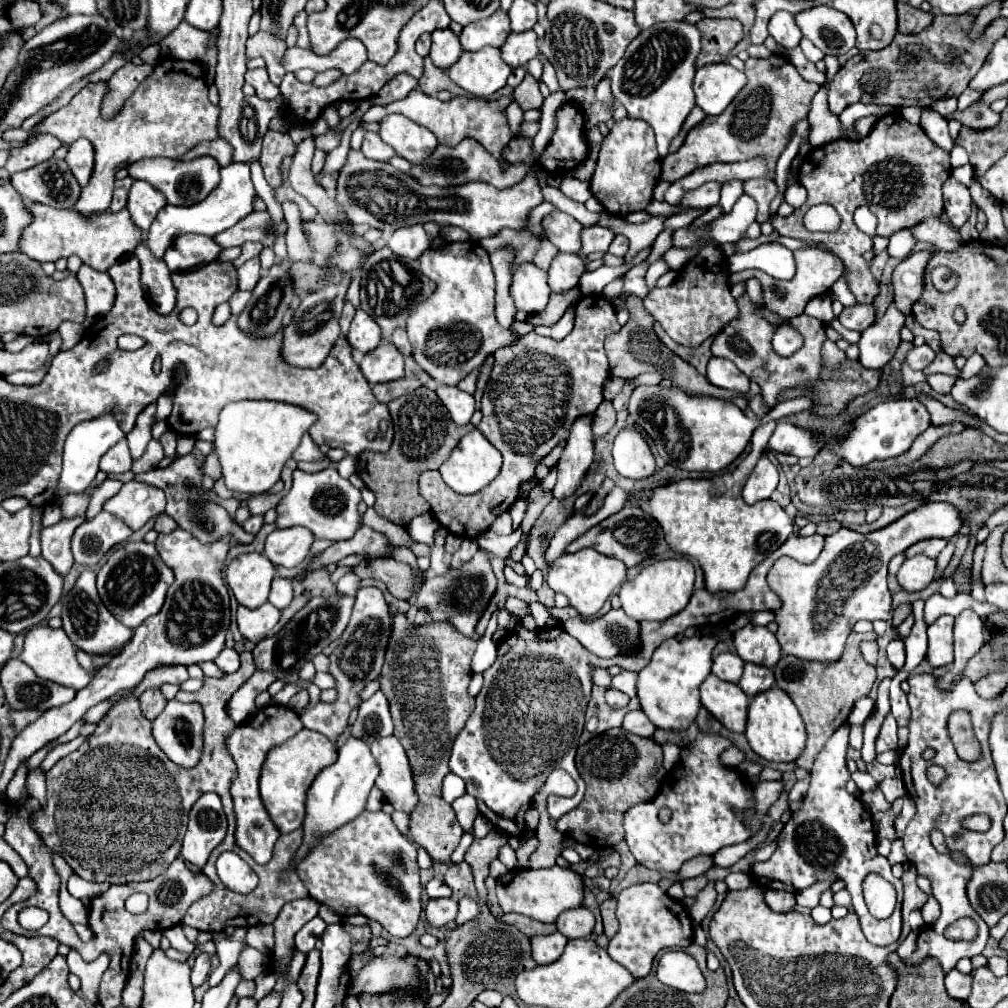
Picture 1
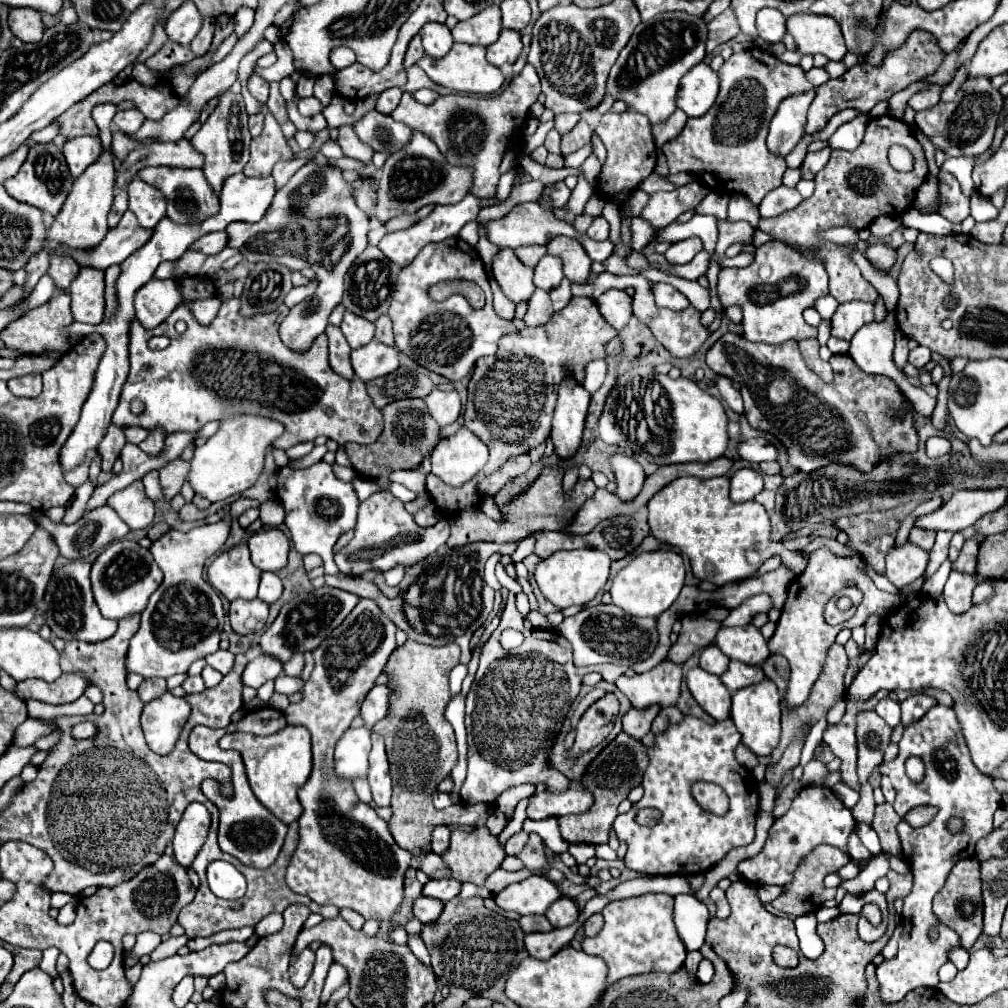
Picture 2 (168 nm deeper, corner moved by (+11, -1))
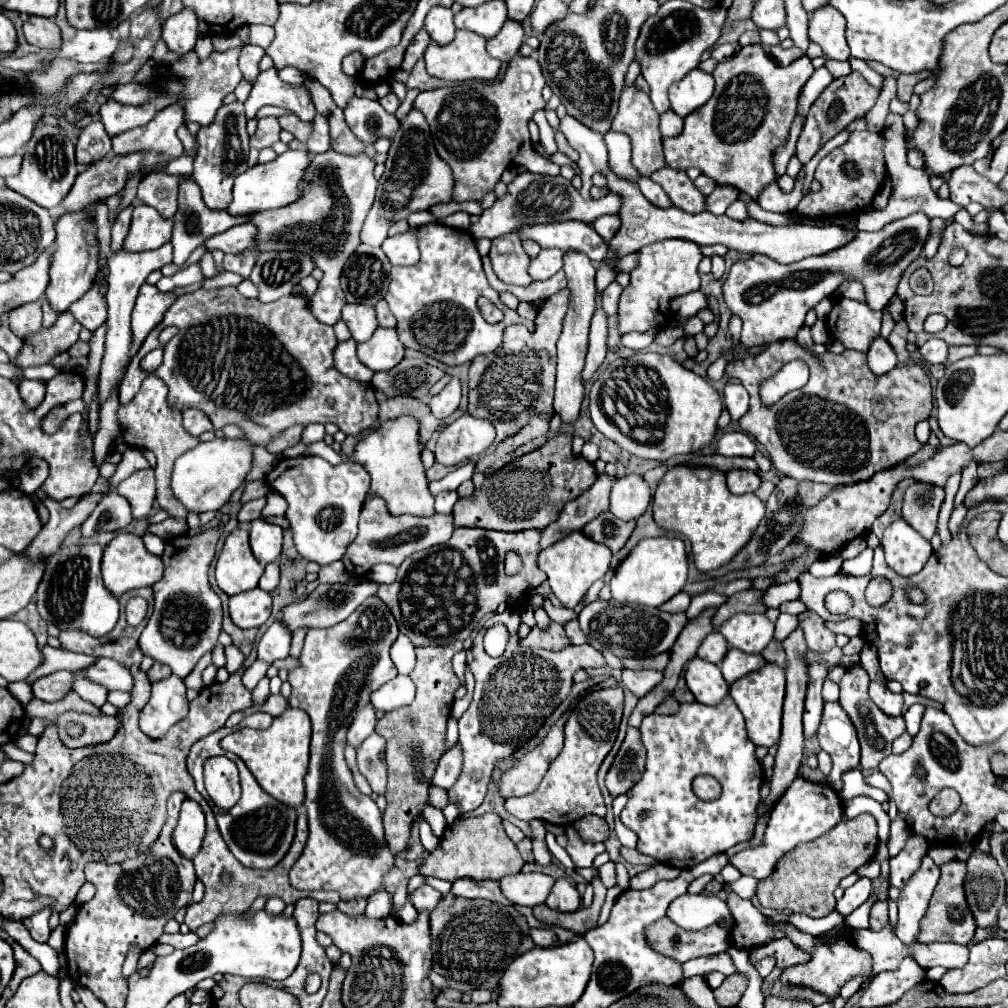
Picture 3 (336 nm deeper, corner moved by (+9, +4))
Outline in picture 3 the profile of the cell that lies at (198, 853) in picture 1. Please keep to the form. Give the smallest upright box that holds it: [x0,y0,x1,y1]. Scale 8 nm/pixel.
[172,800,206,858]

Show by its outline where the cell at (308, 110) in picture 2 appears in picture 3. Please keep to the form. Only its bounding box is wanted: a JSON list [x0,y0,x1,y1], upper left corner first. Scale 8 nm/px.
[244,68,316,122]

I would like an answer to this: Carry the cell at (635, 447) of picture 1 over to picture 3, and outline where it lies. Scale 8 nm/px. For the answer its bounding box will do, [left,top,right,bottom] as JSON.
[610,476,650,520]

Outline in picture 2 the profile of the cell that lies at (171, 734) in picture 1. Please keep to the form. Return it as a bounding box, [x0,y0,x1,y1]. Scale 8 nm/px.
[142,691,190,755]

